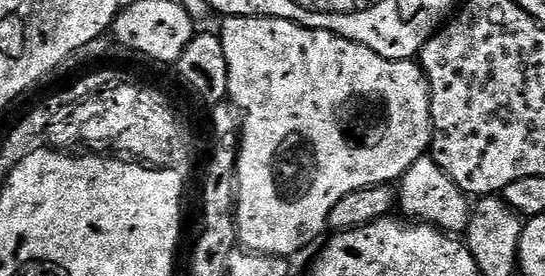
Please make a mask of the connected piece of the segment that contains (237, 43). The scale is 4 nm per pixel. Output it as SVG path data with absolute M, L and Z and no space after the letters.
M225 17L222 22L219 36L227 55L229 97L241 116L241 144L237 151L237 239L251 253L293 259L321 232L326 232L331 207L335 207L343 195L351 195L351 191L359 191L363 187L396 182L420 157L426 156L433 139L429 81L416 60L383 59L383 55L371 51L367 46L357 41L348 41L346 37L326 29L309 29L306 25L297 25L278 17Z

